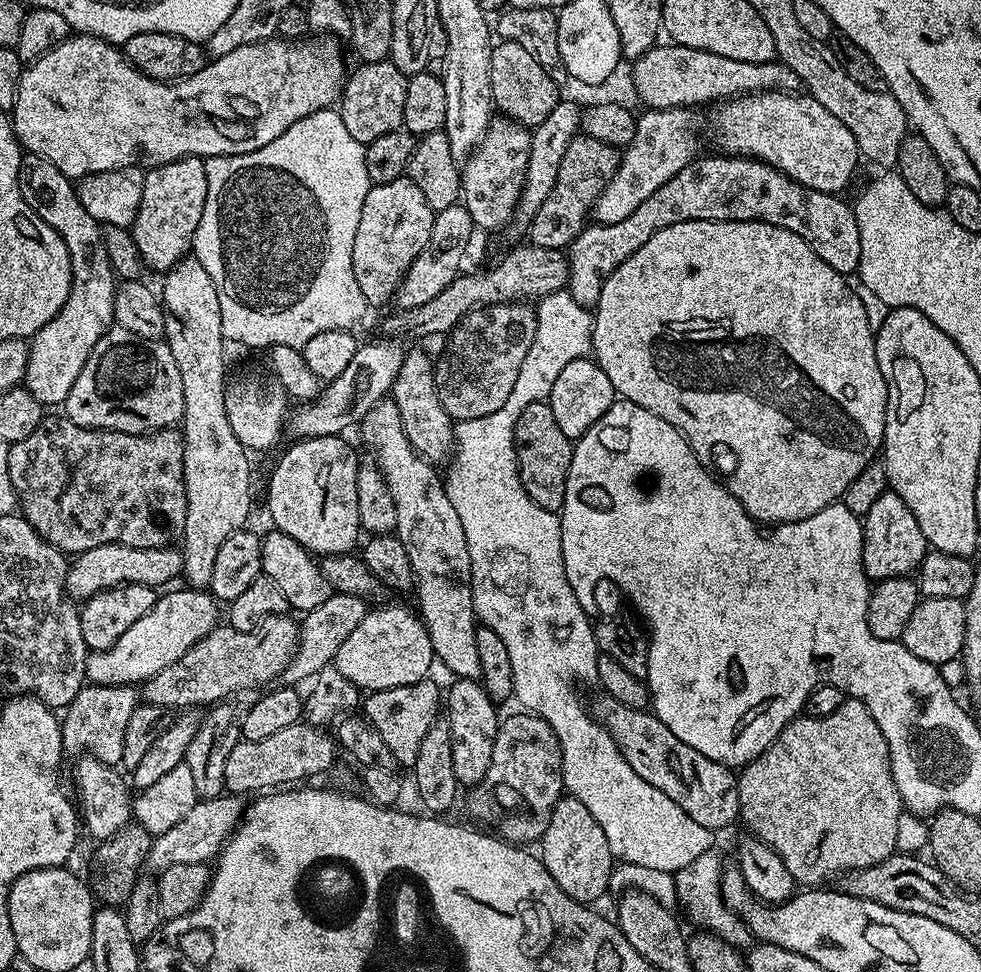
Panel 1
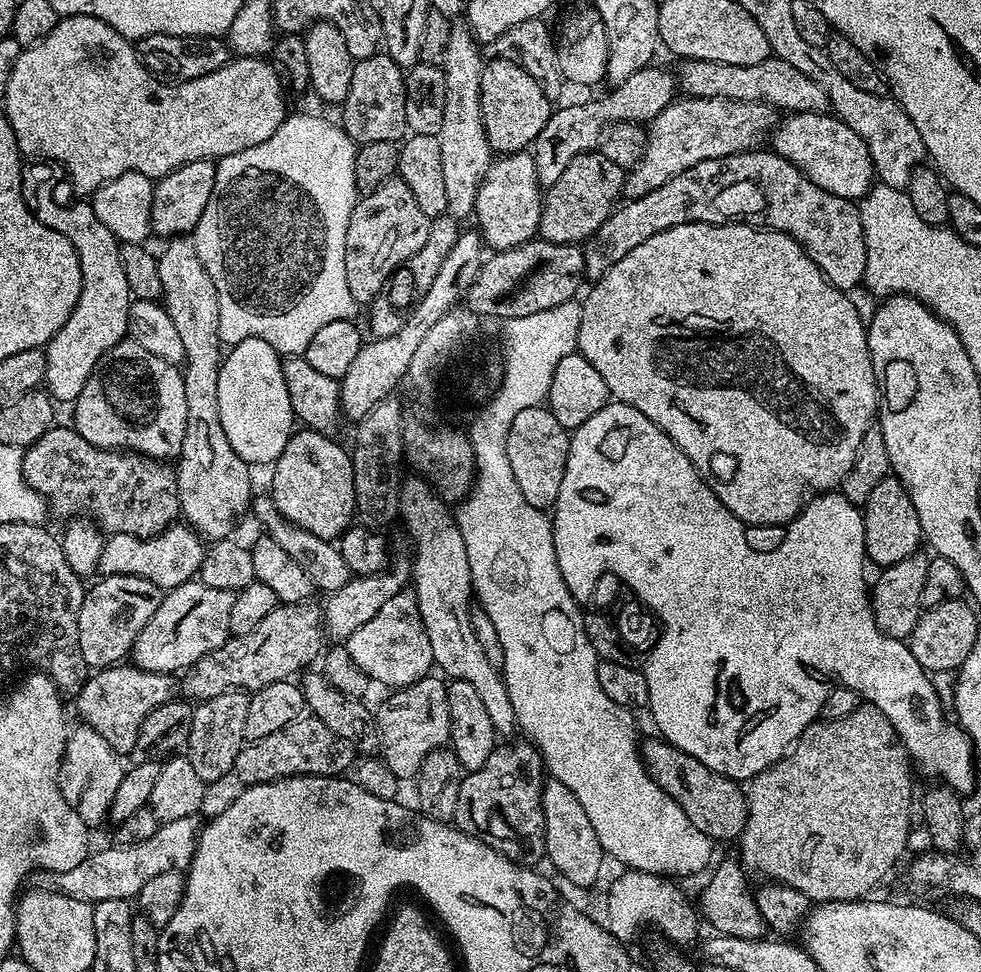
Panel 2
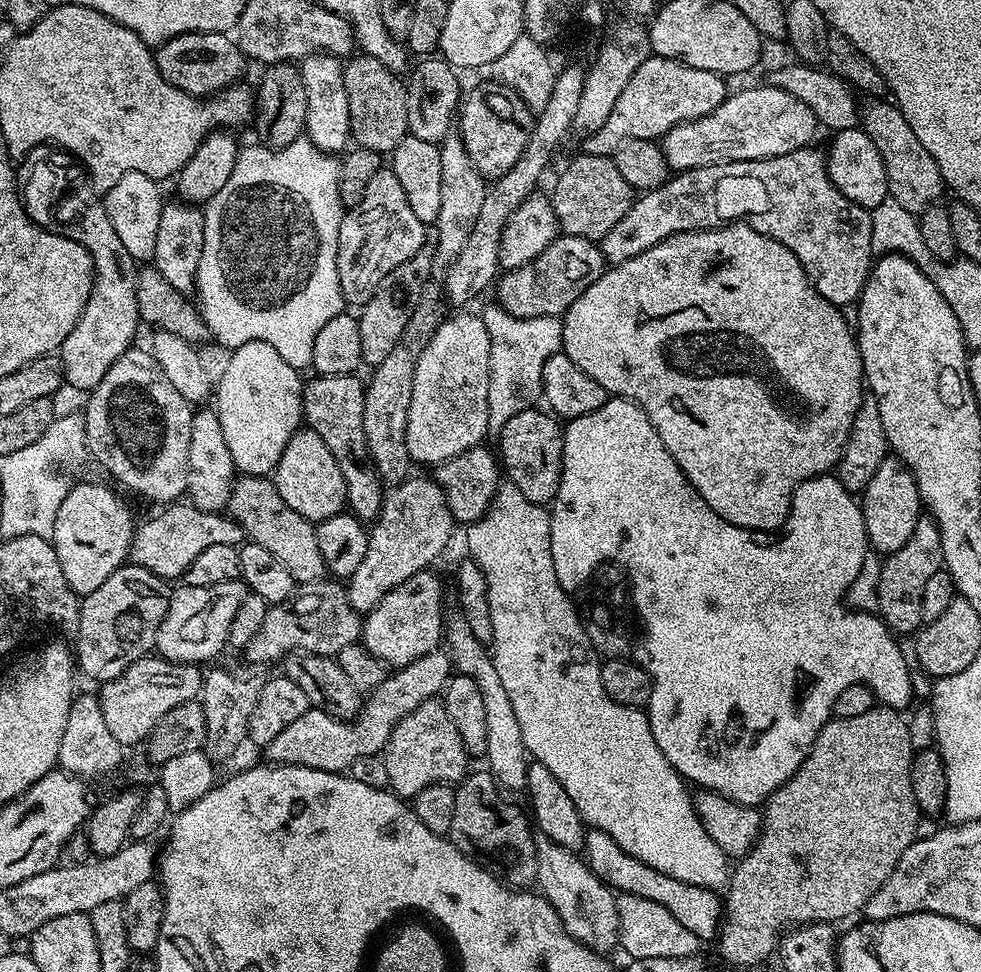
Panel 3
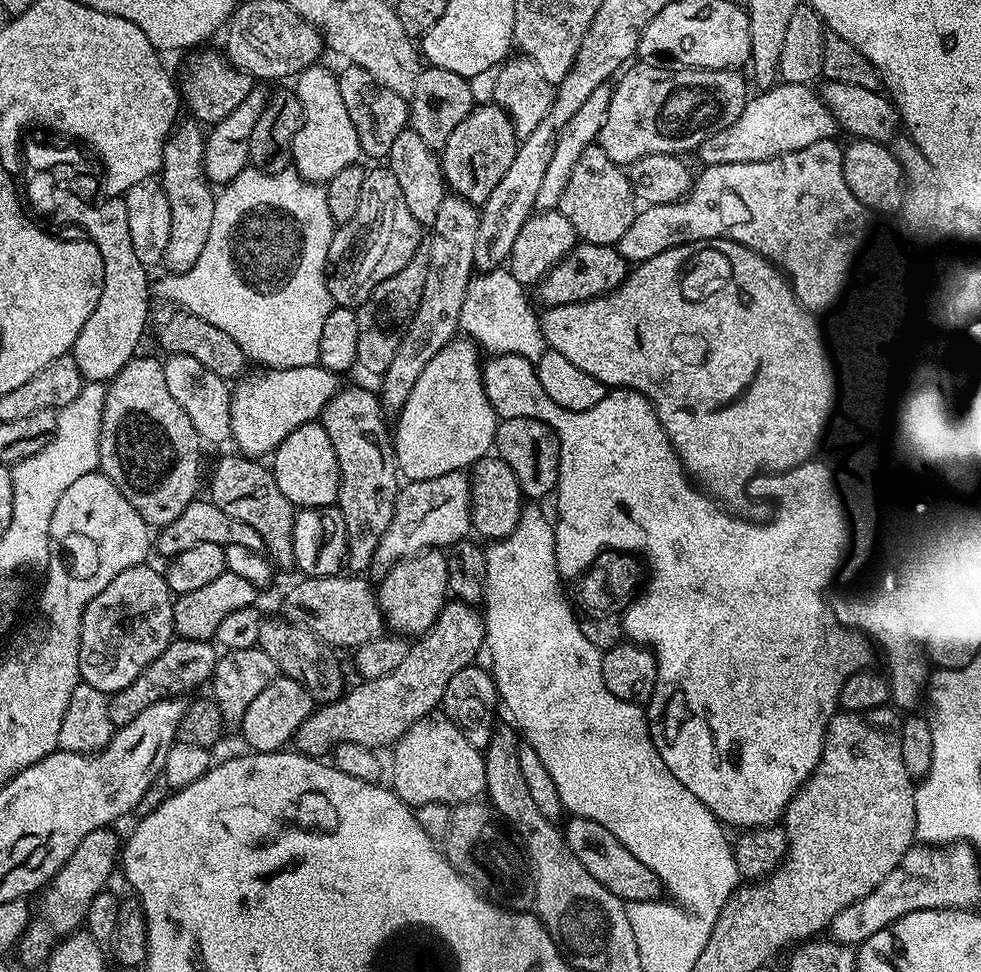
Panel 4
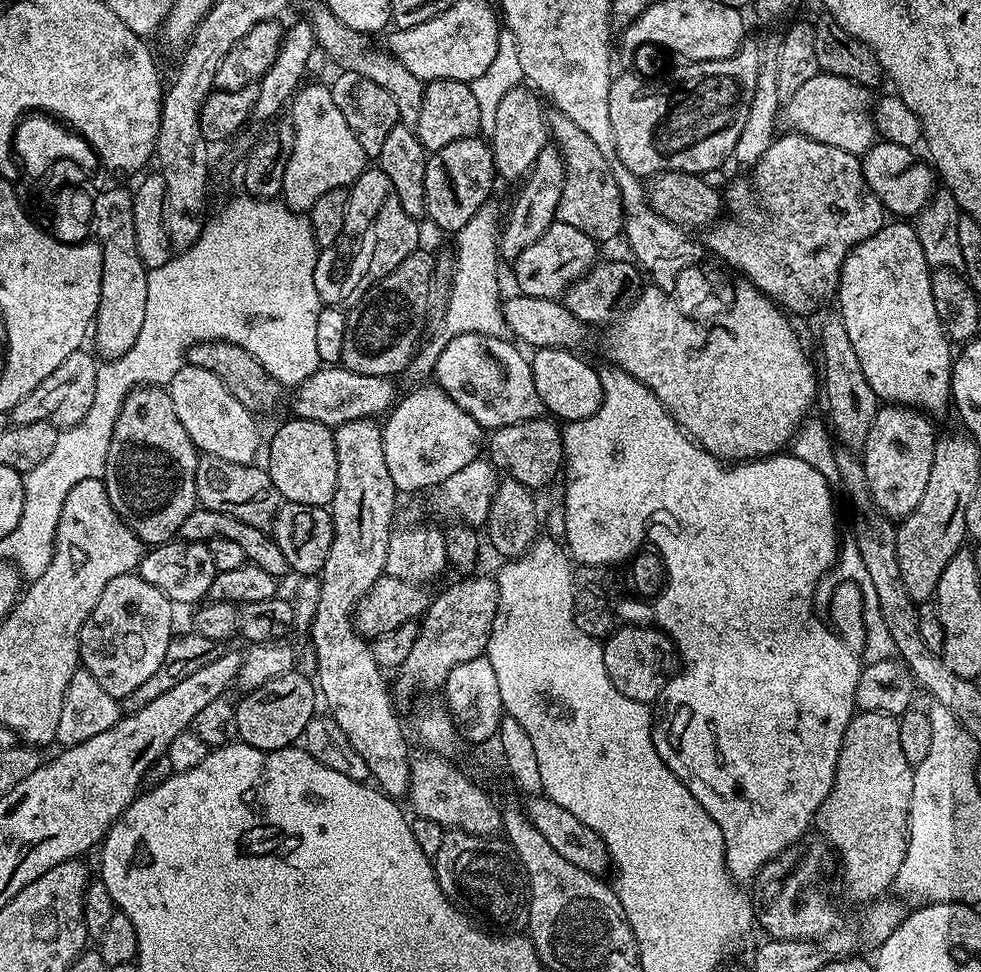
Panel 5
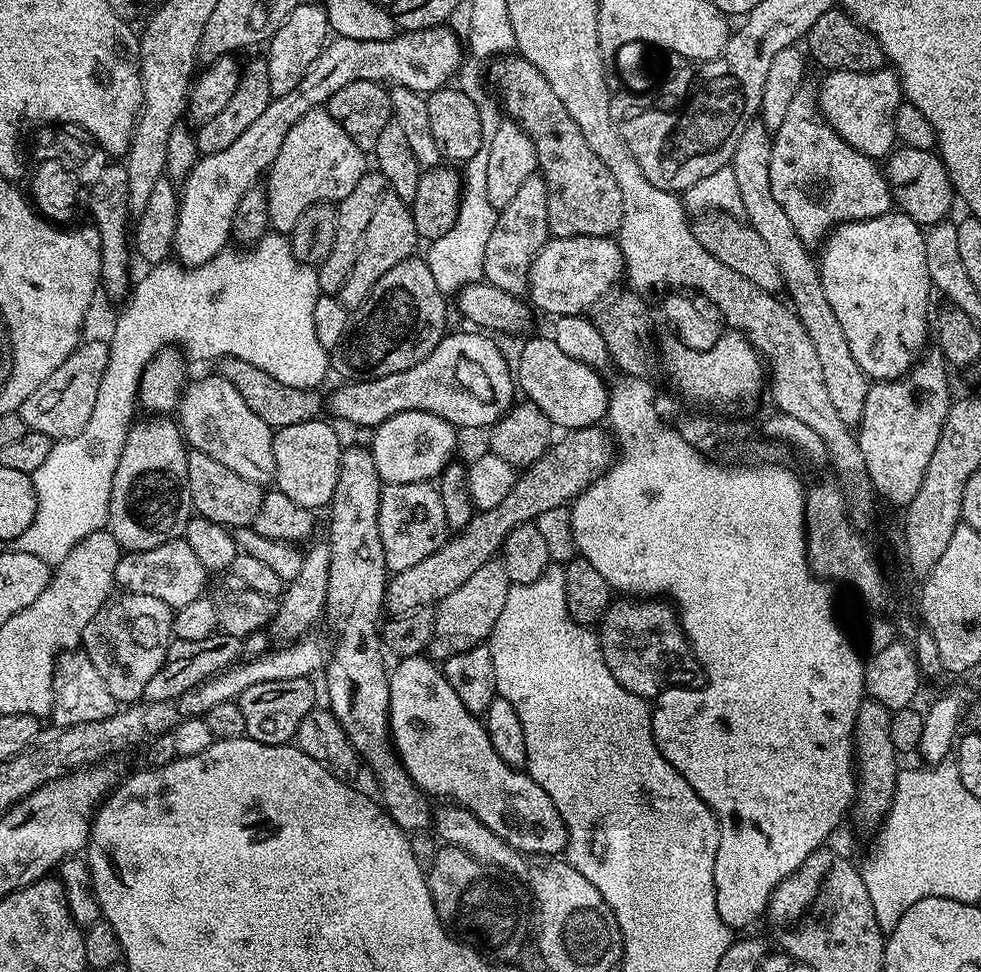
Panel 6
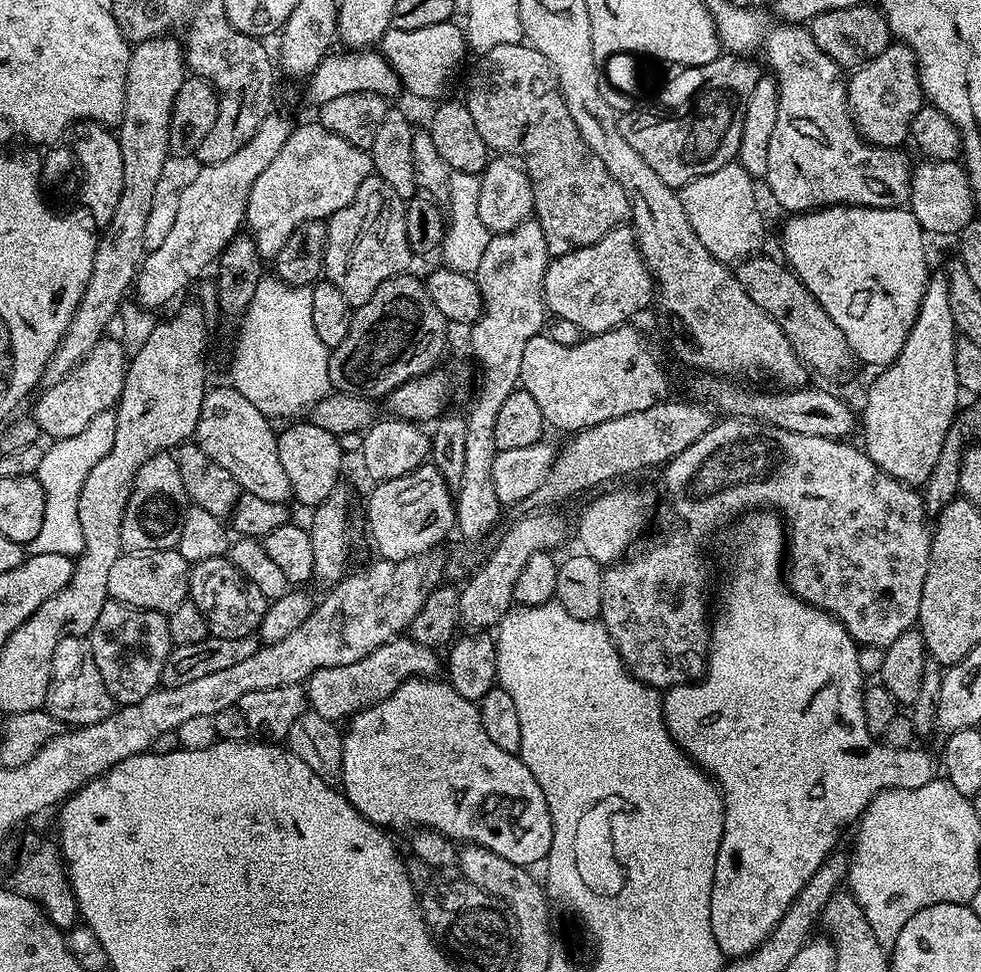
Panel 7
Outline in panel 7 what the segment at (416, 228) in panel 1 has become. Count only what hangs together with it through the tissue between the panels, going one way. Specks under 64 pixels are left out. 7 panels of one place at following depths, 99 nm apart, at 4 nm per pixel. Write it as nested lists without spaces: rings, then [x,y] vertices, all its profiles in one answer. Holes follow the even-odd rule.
[[[375,174],[366,178],[362,186],[358,186],[358,194],[354,194],[354,202],[350,206],[342,206],[332,216],[328,217],[328,237],[326,238],[326,254],[324,255],[323,275],[338,290],[342,290],[342,298],[353,308],[361,308],[366,302],[370,302],[370,294],[382,286],[391,276],[398,276],[409,271],[408,263],[414,259],[414,253],[410,242],[406,242],[406,201],[382,178]]]

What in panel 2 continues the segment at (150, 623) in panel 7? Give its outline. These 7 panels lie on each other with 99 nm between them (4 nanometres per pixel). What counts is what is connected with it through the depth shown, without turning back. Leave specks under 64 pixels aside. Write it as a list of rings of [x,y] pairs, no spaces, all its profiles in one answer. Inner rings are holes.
[[[105,576],[87,589],[78,614],[78,642],[82,646],[82,658],[89,669],[110,668],[131,653],[138,634],[154,618],[154,610],[164,600],[164,592],[154,582],[133,576]]]

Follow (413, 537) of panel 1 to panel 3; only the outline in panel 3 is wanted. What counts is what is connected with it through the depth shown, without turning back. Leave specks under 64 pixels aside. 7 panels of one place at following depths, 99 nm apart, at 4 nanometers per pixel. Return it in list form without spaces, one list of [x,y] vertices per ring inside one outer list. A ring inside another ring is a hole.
[[[456,614],[447,621],[442,637],[446,645],[446,651],[452,658],[455,671],[466,678],[474,678],[478,690],[482,694],[482,703],[486,709],[486,750],[483,759],[488,760],[487,771],[492,773],[493,778],[501,789],[509,793],[527,789],[529,757],[524,751],[522,742],[522,729],[518,727],[518,718],[514,714],[514,705],[506,695],[502,686],[502,678],[498,678],[498,670],[494,666],[489,649],[474,634],[470,634],[470,626]]]

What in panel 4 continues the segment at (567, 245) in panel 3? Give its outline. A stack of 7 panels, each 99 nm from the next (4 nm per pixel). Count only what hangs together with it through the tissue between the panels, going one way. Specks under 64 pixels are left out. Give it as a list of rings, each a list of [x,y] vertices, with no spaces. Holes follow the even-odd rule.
[[[577,242],[549,272],[542,277],[535,285],[534,291],[536,291],[537,298],[541,300],[541,305],[550,308],[569,304],[570,302],[593,300],[596,296],[605,296],[608,292],[613,292],[616,287],[627,278],[629,271],[629,261],[624,260],[620,251],[613,245]]]

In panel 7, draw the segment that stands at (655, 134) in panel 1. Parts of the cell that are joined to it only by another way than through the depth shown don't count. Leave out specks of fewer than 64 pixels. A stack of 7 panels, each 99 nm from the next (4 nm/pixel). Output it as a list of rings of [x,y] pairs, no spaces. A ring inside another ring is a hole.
[[[893,42],[878,58],[855,69],[846,83],[848,109],[860,135],[880,148],[900,148],[903,140],[907,141],[912,135],[914,114],[926,104],[914,53],[905,44]]]

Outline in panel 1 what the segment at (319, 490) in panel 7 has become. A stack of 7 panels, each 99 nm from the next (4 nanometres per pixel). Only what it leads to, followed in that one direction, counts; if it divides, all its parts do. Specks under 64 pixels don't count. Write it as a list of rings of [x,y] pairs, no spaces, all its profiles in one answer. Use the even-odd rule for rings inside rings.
[[[310,436],[292,443],[268,480],[268,512],[275,531],[290,534],[320,558],[351,553],[362,536],[356,485],[361,461],[340,436]]]

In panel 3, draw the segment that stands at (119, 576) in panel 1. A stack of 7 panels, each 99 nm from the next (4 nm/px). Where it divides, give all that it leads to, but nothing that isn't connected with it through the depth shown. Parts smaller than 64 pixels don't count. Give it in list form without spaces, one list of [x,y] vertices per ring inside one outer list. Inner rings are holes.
[[[173,502],[145,524],[135,525],[128,547],[128,560],[161,576],[165,582],[179,581],[184,572],[210,546],[239,546],[245,543],[244,529],[231,515],[198,510],[191,502]]]

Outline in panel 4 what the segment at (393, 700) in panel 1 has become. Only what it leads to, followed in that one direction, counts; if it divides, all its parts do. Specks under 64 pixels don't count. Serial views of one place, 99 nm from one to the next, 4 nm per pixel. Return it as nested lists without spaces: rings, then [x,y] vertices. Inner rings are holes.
[[[443,711],[423,716],[402,738],[396,741],[392,752],[392,781],[390,787],[403,804],[415,810],[426,803],[449,806],[479,801],[486,792],[486,766],[481,749],[470,746],[462,738],[462,730],[450,722]]]

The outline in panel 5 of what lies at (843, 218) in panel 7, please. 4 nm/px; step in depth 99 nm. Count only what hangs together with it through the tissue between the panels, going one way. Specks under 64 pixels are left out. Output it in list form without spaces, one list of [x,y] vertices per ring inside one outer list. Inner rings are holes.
[[[885,223],[874,235],[856,245],[844,260],[834,300],[840,303],[838,311],[846,326],[846,334],[850,334],[854,354],[858,354],[858,362],[862,362],[862,374],[866,374],[866,382],[874,386],[874,394],[881,401],[928,414],[949,407],[954,348],[940,325],[938,310],[934,310],[932,272],[911,223]]]

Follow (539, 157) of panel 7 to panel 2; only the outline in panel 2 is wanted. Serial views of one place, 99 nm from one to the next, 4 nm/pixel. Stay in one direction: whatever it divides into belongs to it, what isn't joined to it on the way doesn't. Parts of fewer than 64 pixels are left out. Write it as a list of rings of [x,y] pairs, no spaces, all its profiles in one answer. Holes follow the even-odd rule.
[[[598,150],[583,152],[562,170],[558,182],[543,193],[540,205],[539,239],[555,244],[574,244],[588,240],[606,222],[624,191],[625,169],[619,168]]]

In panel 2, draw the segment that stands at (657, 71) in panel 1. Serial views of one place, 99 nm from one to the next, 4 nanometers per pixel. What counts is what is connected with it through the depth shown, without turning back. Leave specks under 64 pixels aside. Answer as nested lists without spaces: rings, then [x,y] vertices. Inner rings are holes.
[[[769,58],[762,62],[756,63],[754,66],[726,66],[726,62],[706,62],[705,60],[685,60],[679,65],[680,72],[678,71],[678,88],[681,93],[687,94],[689,97],[705,96],[706,98],[714,98],[715,96],[720,100],[737,100],[738,102],[746,102],[747,104],[766,104],[773,109],[785,108],[785,113],[791,114],[793,112],[828,112],[830,105],[826,94],[822,90],[822,86],[818,86],[818,82],[813,82],[811,78],[806,78],[806,74],[801,74],[795,66],[790,66],[790,62],[782,62],[775,58]]]

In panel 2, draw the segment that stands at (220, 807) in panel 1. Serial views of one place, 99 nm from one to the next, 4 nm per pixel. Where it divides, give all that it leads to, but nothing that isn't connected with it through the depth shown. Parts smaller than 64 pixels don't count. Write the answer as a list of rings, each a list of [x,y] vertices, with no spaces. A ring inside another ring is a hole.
[[[199,815],[179,816],[161,823],[158,830],[146,842],[127,846],[111,846],[101,852],[93,851],[74,870],[55,873],[55,887],[79,900],[95,902],[106,898],[122,898],[131,901],[139,897],[142,886],[150,882],[158,874],[166,874],[166,870],[184,870],[192,863],[196,853],[196,842],[200,838],[202,820]]]

